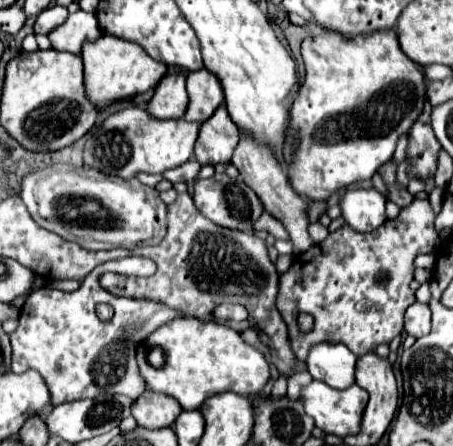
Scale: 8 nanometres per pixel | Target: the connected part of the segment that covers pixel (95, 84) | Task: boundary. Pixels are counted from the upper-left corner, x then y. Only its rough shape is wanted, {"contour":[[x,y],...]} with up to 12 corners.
{"contour":[[84,42],[84,88],[100,108],[166,74],[138,44]]}

